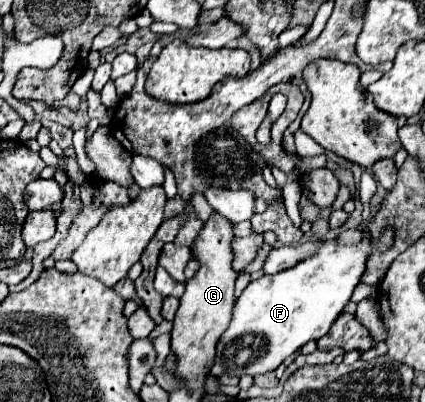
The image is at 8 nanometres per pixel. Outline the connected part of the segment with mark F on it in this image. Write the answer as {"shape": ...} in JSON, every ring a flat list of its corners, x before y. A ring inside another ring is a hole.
{"shape":[[368,233,364,235,362,243,358,243,356,247,336,247,334,241,328,239,320,245,320,249,312,257,300,261,296,267,286,269,286,271,276,273,276,275,262,275,260,279,250,281,248,287,242,291,242,295,236,299,232,323,230,323,228,331,218,341,216,359,214,359,214,365,210,367,210,373,214,377,224,375,226,371,228,371,228,375,238,375,238,377,240,375,252,375,252,377,256,377,256,375,274,371,286,357,294,355,302,345,306,345,308,341,316,341,322,335,326,335,330,331,330,325,334,323,334,319,340,315,344,305,350,301,354,287,360,283,370,253,372,253,372,237],[226,347,228,347,228,357,222,357],[244,347,250,347,256,353,258,351,264,351,264,353,262,355,258,353,256,359,252,359,244,367,238,367,236,355]]}

